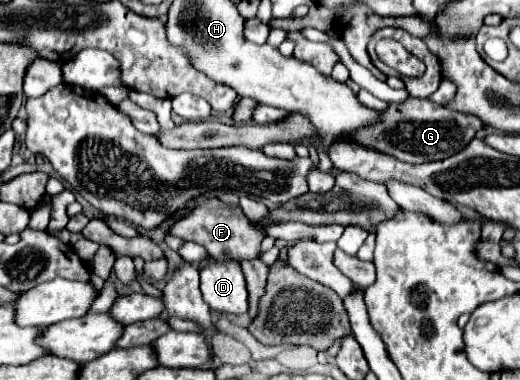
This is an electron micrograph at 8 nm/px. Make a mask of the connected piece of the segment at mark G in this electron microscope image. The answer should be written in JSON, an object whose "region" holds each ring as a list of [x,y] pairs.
{"region":[[[409,97],[403,103],[391,103],[389,109],[383,111],[383,123],[377,123],[375,127],[365,127],[351,137],[367,147],[375,147],[377,151],[393,155],[405,163],[417,165],[447,159],[459,153],[475,137],[479,127],[483,127],[483,121],[475,115],[451,111],[427,99]]]}

